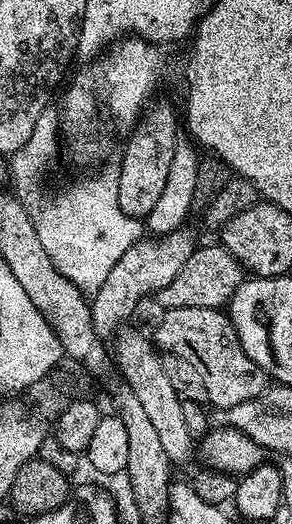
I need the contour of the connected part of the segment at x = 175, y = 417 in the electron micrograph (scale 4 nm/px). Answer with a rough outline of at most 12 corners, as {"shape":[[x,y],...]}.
{"shape":[[131,326],[112,352],[174,466],[196,456],[153,341]]}

